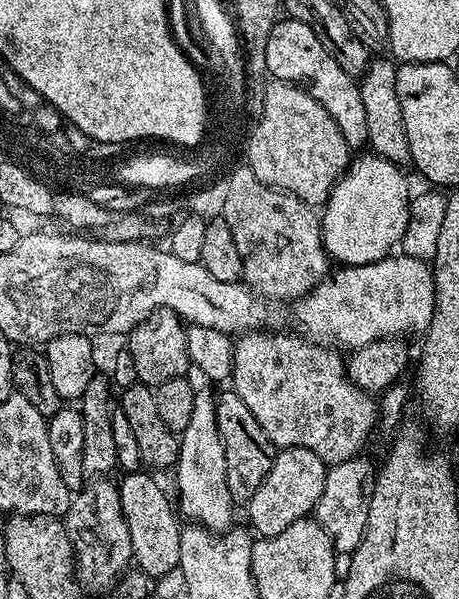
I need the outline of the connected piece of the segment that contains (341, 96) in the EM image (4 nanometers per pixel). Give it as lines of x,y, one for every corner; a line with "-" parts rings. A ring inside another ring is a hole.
285,16
269,30
267,36
267,52
265,53
265,68
270,79
279,82
289,82
293,86
300,86
339,124
343,132
343,140
351,148
364,147
369,141
367,136
367,112
363,109
363,96
358,79
352,78
335,60
331,52
319,44
315,32
307,28
307,24
299,24
299,20

